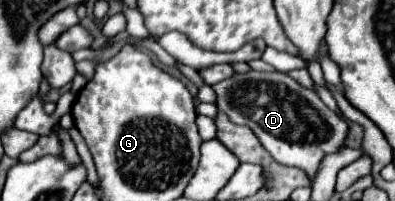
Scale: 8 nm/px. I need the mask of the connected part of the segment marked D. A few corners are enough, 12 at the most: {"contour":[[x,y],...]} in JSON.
{"contour":[[235,73],[215,105],[275,161],[305,171],[347,121],[285,73]]}

